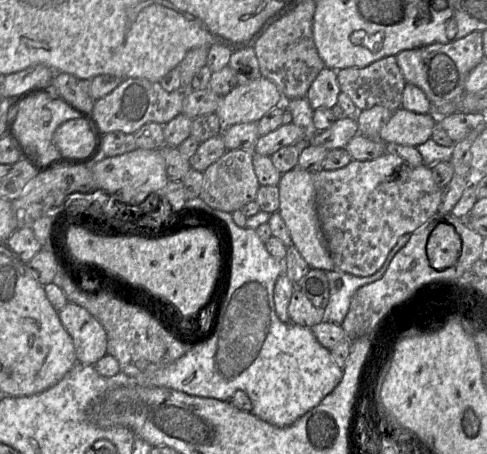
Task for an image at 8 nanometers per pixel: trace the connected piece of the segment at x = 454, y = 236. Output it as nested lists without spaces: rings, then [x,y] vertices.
[[[440,224],[430,234],[427,242],[427,256],[436,270],[454,266],[462,251],[460,235],[451,225]]]

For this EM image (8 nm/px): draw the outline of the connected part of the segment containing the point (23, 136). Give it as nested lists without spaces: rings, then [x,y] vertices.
[[[40,92],[33,93],[15,106],[15,121],[12,130],[23,145],[27,154],[39,165],[47,164],[61,155],[53,144],[55,130],[69,119],[79,118],[79,113],[63,101],[51,98]]]

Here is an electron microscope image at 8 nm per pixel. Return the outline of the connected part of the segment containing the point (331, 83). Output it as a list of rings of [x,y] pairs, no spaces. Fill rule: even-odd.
[[[325,67],[312,82],[306,98],[313,110],[317,108],[331,109],[338,103],[340,92],[337,71]]]

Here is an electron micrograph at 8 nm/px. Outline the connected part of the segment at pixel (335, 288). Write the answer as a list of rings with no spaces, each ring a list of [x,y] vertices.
[[[411,234],[401,236],[388,254],[383,266],[373,275],[359,277],[339,270],[326,271],[329,284],[329,301],[324,309],[323,322],[342,324],[348,313],[354,293],[362,286],[373,283],[385,274],[395,255],[408,243]]]

